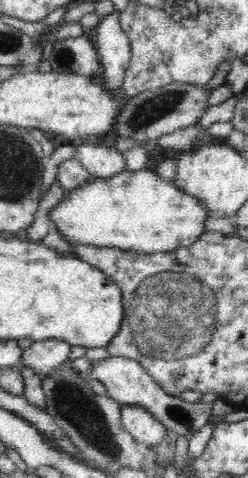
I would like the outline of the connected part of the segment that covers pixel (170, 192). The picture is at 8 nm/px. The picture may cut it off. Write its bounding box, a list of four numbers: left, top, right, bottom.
[49,169,208,253]

